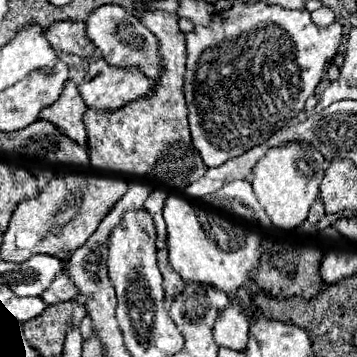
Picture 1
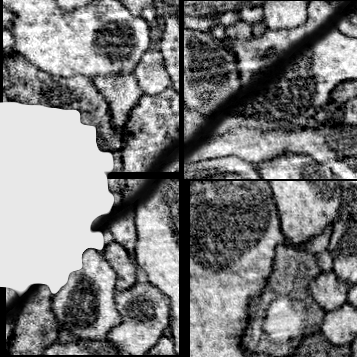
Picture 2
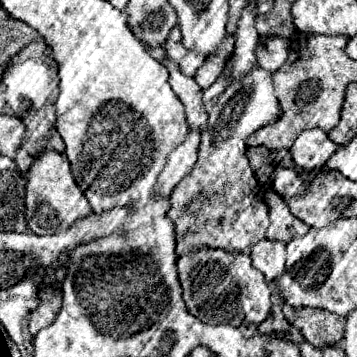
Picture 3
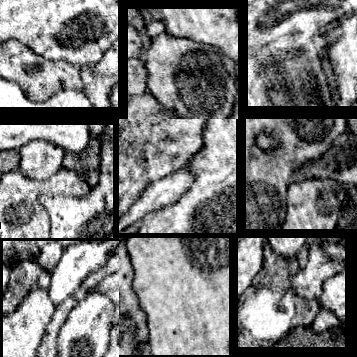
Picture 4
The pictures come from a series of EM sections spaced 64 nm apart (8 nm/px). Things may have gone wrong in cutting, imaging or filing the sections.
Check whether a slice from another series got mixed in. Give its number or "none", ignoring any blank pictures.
none

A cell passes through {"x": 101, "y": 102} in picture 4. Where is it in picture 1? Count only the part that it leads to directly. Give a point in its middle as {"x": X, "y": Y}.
{"x": 67, "y": 112}

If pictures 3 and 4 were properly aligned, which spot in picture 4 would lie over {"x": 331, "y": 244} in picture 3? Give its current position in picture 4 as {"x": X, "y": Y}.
{"x": 63, "y": 37}

